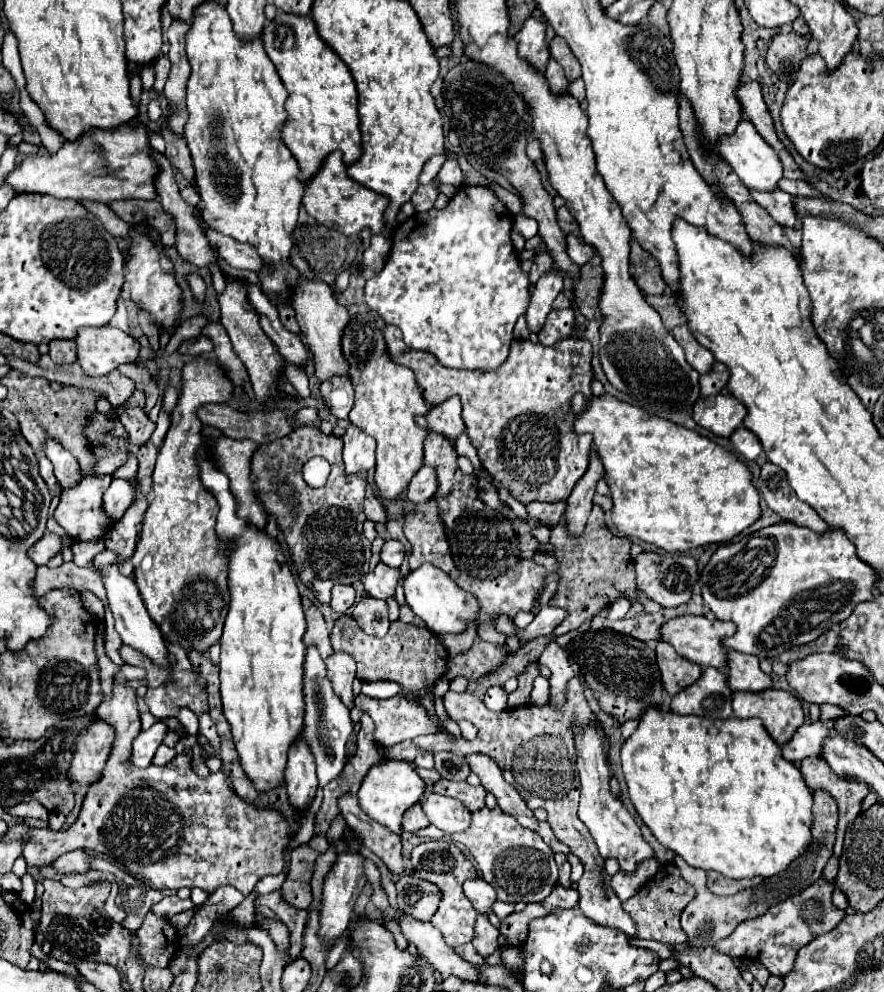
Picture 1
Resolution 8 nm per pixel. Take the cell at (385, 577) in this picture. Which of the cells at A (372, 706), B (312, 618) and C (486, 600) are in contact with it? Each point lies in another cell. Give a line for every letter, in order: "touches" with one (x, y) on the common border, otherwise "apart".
A: apart
B: apart
C: apart

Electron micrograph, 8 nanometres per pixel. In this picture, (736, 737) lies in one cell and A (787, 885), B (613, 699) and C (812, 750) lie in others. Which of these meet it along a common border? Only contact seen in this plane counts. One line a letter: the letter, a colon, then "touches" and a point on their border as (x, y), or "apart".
A: touches (807, 845)
B: touches (646, 708)
C: touches (786, 758)

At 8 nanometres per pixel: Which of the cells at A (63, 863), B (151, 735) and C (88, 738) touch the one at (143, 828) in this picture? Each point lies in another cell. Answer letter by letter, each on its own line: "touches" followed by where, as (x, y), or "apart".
A: touches (69, 851)
B: touches (131, 754)
C: touches (110, 750)

